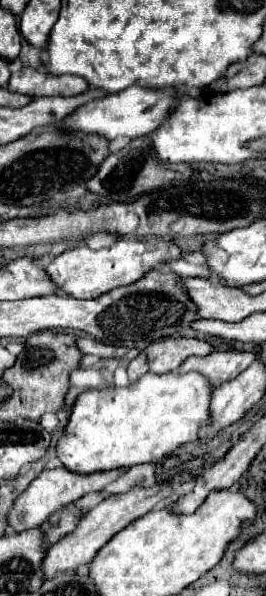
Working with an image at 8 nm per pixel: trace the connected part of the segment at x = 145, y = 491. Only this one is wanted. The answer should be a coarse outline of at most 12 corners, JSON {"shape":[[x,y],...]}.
{"shape":[[171,484],[135,486],[89,510],[43,558],[43,580],[77,570],[127,524],[147,514]]}

